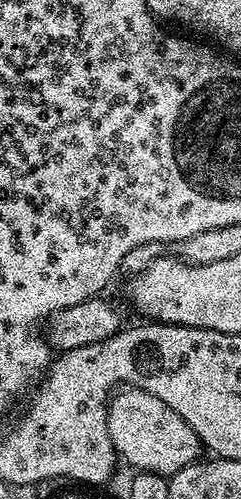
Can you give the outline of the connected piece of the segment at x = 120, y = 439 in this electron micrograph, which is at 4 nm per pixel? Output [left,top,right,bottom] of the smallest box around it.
[106,386,203,477]

